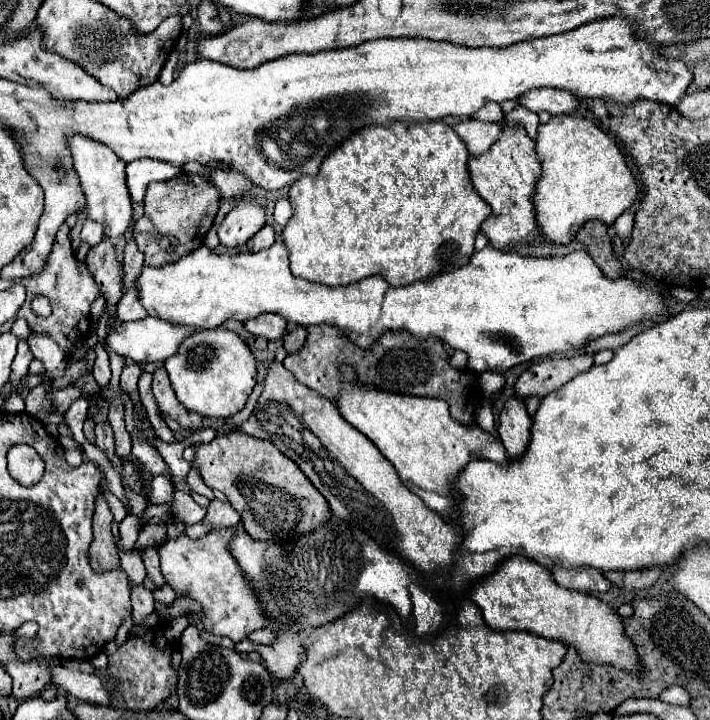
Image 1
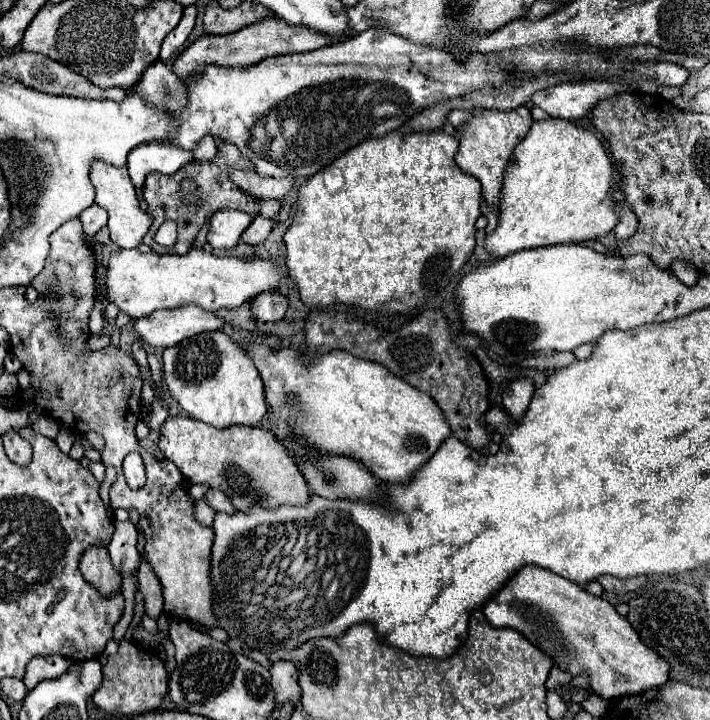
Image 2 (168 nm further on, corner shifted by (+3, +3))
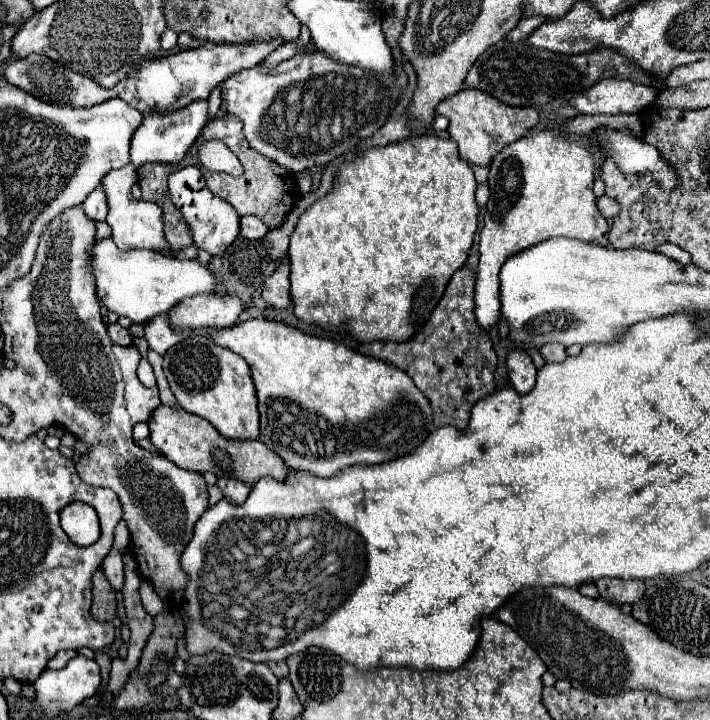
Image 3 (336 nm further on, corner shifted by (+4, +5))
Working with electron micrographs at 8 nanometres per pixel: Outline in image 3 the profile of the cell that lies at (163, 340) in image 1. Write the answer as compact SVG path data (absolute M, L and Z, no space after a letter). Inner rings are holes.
M193 296L181 300L165 316L173 332L195 330L195 328L231 328L239 314L245 310L243 302L233 296Z

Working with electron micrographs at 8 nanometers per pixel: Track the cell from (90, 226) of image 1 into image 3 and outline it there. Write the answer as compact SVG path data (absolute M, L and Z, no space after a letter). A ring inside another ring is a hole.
M95 188L81 206L83 206L85 214L89 216L89 220L93 220L93 222L101 222L107 216L107 200L105 200L105 194L101 188Z

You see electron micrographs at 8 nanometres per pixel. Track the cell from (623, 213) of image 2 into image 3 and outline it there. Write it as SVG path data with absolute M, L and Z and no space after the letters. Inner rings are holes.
M607 196L597 198L597 206L599 206L601 214L603 214L607 220L611 220L611 218L615 218L615 216L619 214L619 204L617 204L617 200L613 200L613 198L607 198Z

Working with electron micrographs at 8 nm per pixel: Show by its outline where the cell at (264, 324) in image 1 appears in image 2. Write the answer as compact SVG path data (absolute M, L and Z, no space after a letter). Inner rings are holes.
M262 292L252 300L252 314L264 322L278 322L288 310L288 298L280 292Z

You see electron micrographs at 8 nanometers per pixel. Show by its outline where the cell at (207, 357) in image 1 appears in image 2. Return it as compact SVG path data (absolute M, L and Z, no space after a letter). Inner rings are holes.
M222 330L204 332L166 348L162 354L162 372L166 390L178 406L192 418L214 428L228 428L234 424L258 426L268 412L262 378L254 362Z

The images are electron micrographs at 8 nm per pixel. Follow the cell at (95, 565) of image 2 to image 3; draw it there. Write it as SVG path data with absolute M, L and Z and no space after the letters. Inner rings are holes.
M97 568L95 574L93 574L93 606L91 606L91 614L97 616L97 620L101 620L101 622L113 620L113 616L115 616L115 590L107 582L101 568Z

